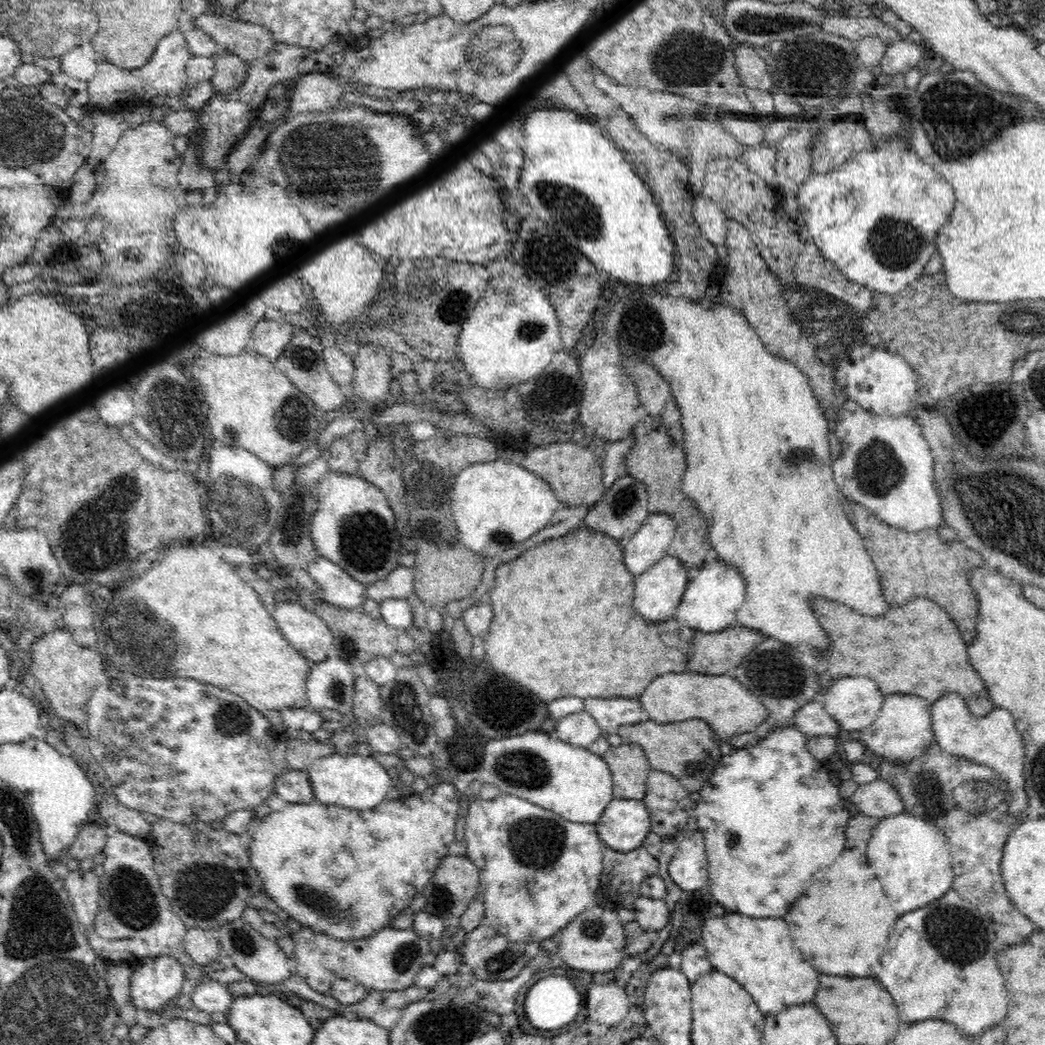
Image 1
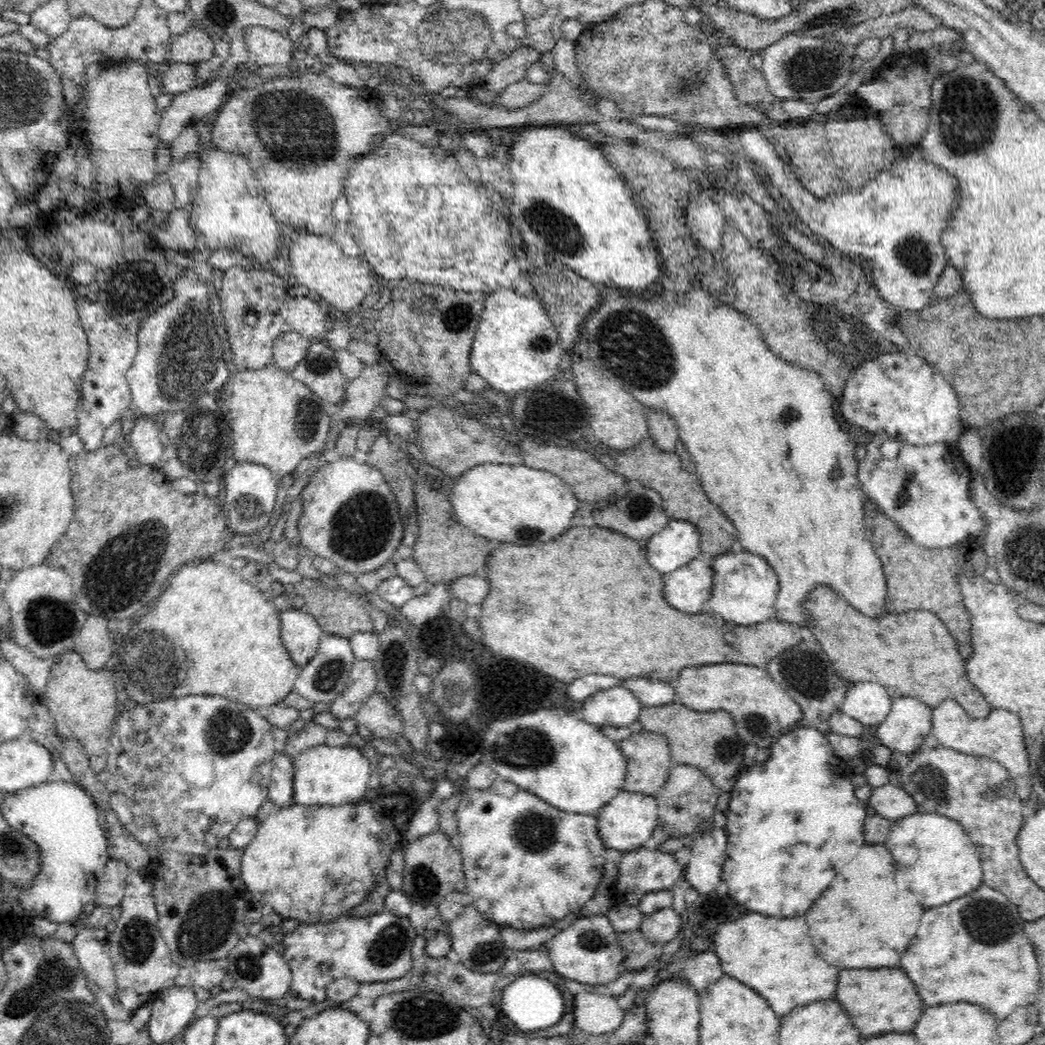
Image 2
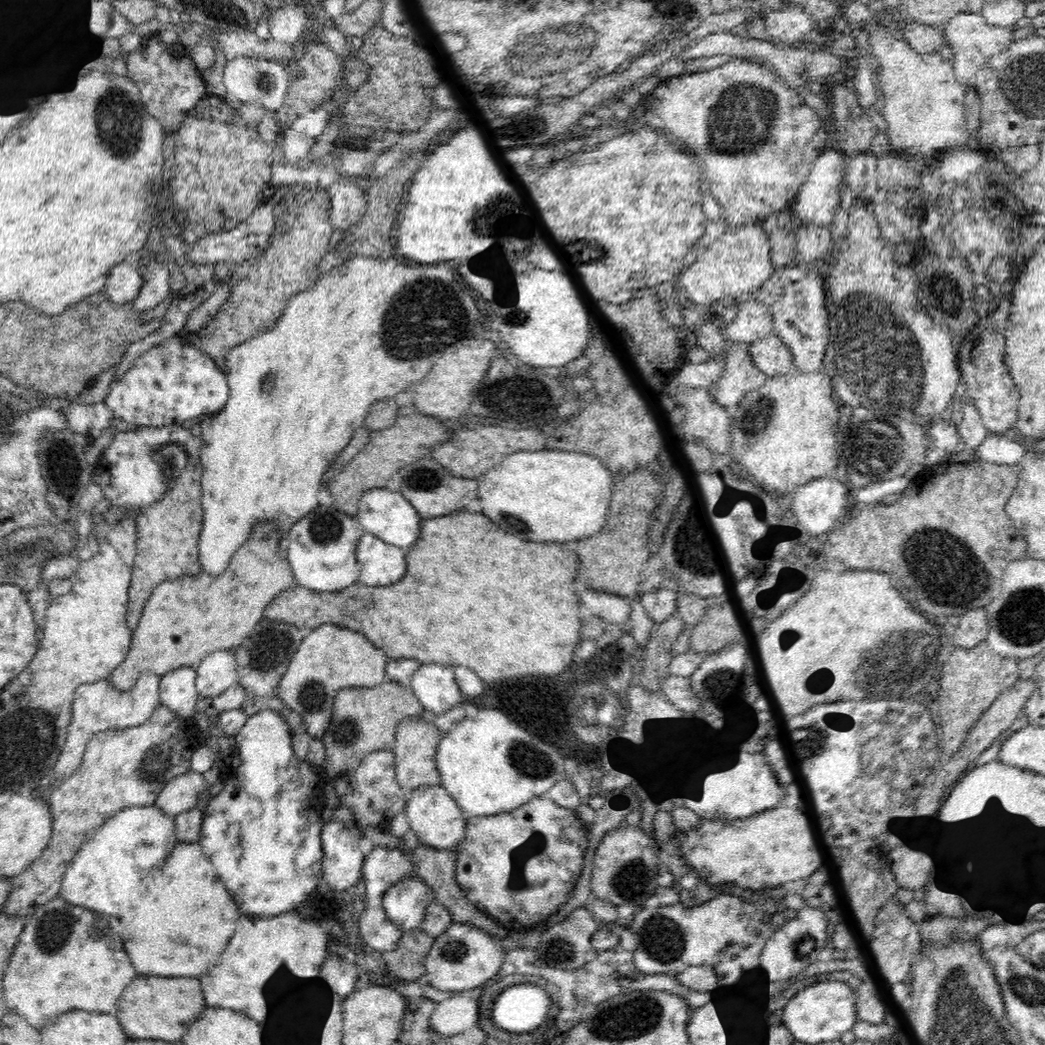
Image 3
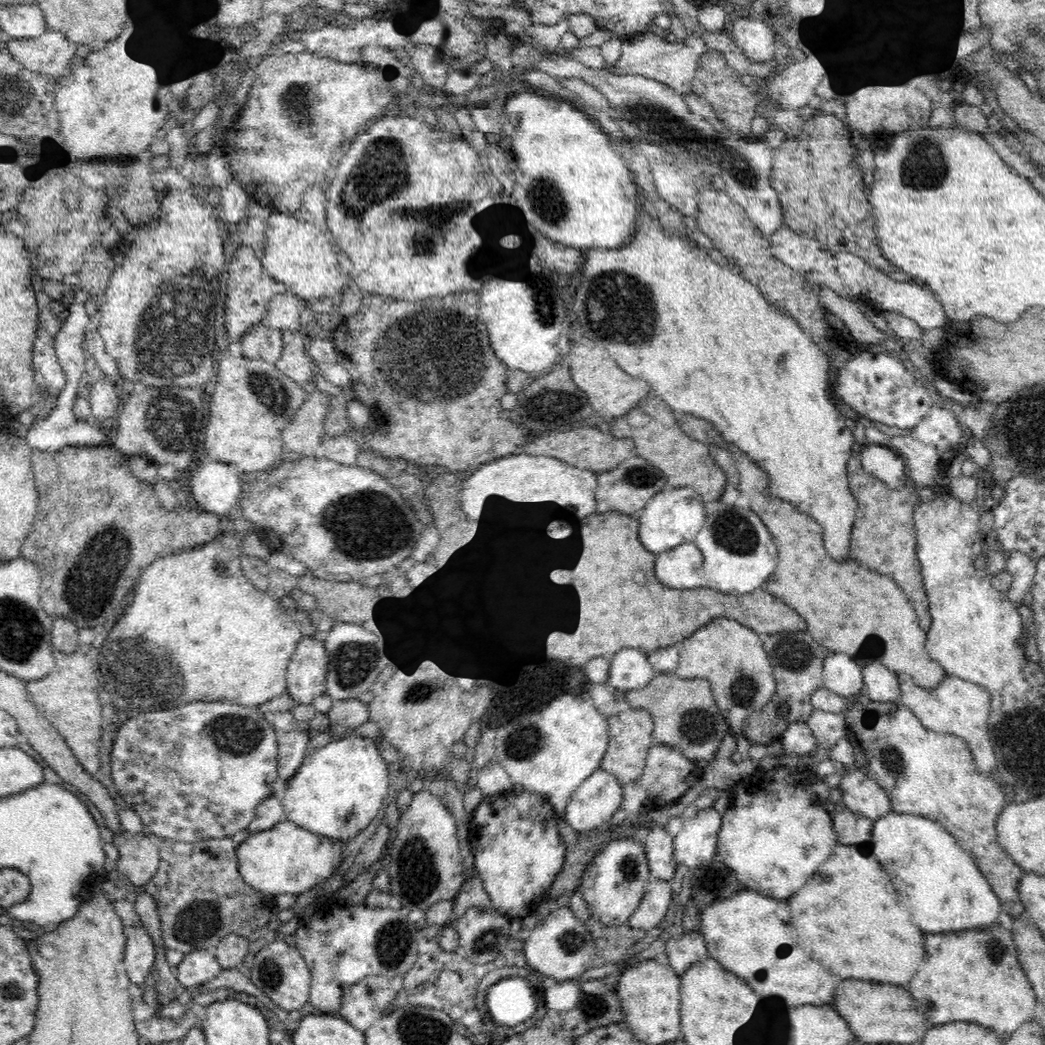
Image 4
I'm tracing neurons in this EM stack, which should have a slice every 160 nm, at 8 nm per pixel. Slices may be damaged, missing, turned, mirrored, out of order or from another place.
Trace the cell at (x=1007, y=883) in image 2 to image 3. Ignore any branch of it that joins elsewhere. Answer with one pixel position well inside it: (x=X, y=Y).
(x=119, y=769)

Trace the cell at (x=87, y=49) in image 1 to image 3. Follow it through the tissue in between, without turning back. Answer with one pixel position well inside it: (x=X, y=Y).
(x=999, y=10)

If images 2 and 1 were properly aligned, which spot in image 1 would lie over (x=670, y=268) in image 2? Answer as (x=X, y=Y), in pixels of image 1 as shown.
(x=669, y=240)

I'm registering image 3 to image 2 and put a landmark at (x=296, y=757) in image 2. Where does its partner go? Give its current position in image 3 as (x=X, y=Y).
(x=764, y=757)

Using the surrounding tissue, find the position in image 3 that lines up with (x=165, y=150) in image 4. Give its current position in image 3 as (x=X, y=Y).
(x=872, y=144)

